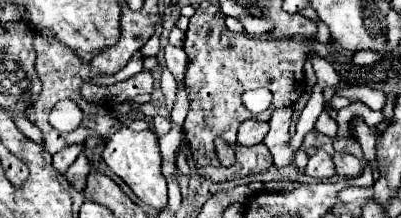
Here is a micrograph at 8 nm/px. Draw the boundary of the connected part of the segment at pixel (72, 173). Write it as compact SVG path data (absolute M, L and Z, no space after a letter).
M79 153L79 157L75 159L75 163L67 169L65 177L69 179L69 183L71 183L75 189L83 191L87 175L89 175L89 159L85 157L85 153Z

